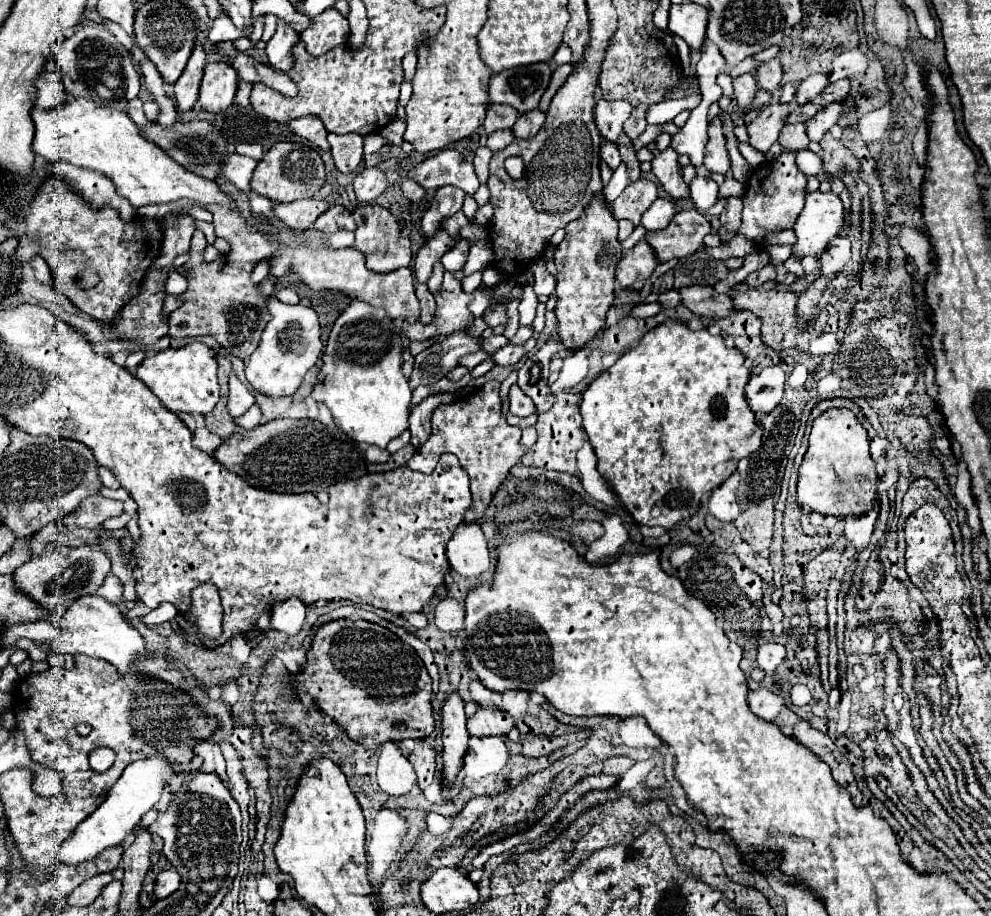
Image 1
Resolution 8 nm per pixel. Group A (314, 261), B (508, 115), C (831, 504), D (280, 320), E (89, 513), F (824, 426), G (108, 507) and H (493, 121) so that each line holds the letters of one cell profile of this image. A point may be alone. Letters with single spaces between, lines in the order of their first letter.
A
B H
C F
D
E G

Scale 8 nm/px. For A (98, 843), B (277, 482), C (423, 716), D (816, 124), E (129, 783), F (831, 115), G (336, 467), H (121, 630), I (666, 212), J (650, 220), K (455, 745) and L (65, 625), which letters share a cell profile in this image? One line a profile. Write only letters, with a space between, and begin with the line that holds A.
A E
B G
C
D F
H L
I J
K

